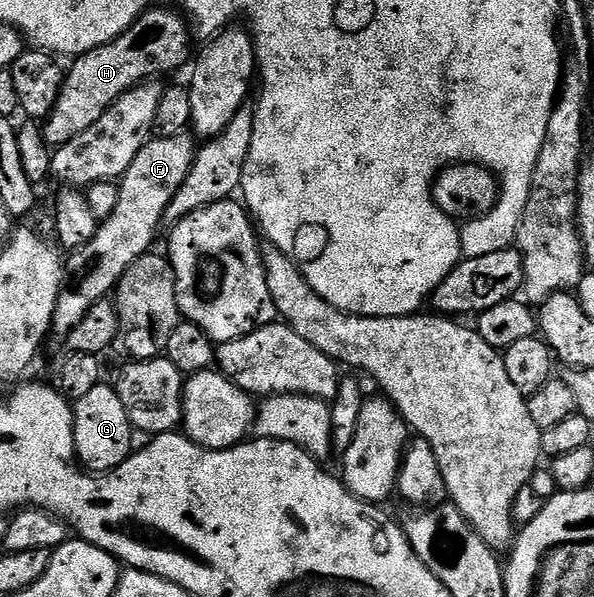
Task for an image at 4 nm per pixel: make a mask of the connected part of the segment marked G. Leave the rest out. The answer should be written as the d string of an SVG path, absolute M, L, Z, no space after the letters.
M100 381L95 388L89 390L85 397L74 400L73 410L75 413L75 454L86 470L92 473L113 471L133 454L133 446L131 447L133 428L129 421L129 413L125 405L121 405L121 397L114 386L107 384L106 387L106 382Z

